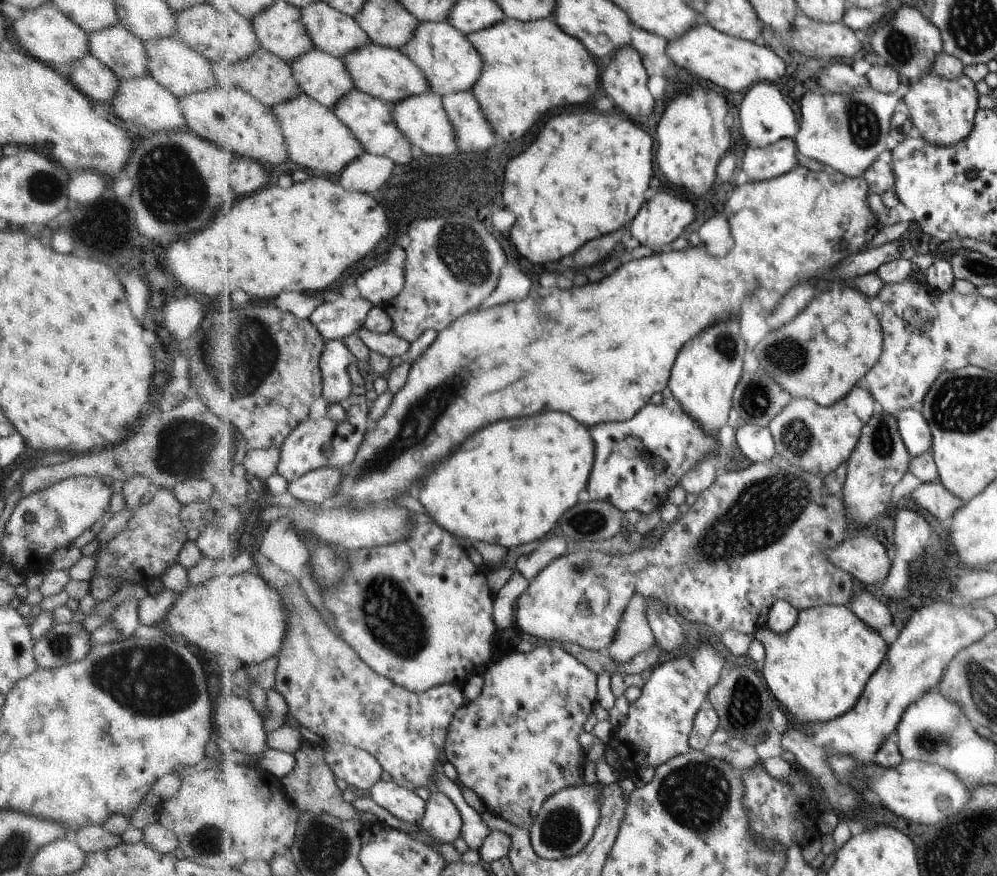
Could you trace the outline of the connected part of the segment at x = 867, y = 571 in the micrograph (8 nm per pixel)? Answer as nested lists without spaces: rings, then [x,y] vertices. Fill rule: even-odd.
[[[860,533],[848,537],[836,548],[830,547],[825,557],[838,568],[858,578],[868,588],[886,578],[892,568],[886,546],[882,546],[876,538]]]

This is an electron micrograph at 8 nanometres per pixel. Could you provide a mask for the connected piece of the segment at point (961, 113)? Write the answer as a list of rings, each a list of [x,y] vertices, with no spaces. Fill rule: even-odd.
[[[934,72],[922,76],[919,81],[909,84],[904,97],[913,126],[920,131],[921,137],[940,146],[956,145],[964,141],[974,129],[978,94],[969,76],[963,74],[955,79],[947,79]]]

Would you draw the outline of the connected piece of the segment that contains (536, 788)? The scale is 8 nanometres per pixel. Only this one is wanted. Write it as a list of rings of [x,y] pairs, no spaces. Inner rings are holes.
[[[540,646],[528,653],[516,650],[512,654],[495,659],[482,675],[484,684],[480,695],[475,700],[468,701],[466,706],[457,712],[457,716],[450,729],[445,754],[458,770],[459,780],[470,790],[474,790],[485,804],[486,810],[498,815],[502,820],[512,823],[514,826],[529,830],[544,801],[549,796],[552,796],[552,793],[557,793],[563,788],[578,786],[583,783],[580,776],[582,776],[584,760],[587,759],[582,746],[580,746],[578,737],[584,731],[584,722],[588,720],[590,712],[592,712],[592,704],[596,700],[596,673],[591,671],[589,667],[580,662],[574,655],[566,654],[560,646],[558,648],[556,646]]]

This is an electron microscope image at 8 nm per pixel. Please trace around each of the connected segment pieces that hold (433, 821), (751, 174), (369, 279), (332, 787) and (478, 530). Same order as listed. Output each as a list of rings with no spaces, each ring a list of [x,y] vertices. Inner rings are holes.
[[[444,791],[431,792],[429,807],[422,827],[430,836],[453,843],[462,837],[465,820],[453,798]]]
[[[783,138],[766,148],[750,148],[746,150],[744,170],[750,181],[763,181],[776,178],[794,170],[798,166],[796,158],[796,139]]]
[[[388,262],[368,270],[366,274],[359,276],[356,281],[356,285],[362,294],[361,298],[371,300],[375,305],[384,306],[385,302],[396,298],[404,290],[407,283],[406,273],[406,269],[402,266],[388,264]]]
[[[308,742],[295,752],[298,759],[297,769],[283,778],[287,793],[290,794],[297,808],[302,811],[312,811],[315,813],[332,813],[342,820],[360,820],[360,814],[354,804],[344,800],[344,792],[336,782],[337,774],[333,766],[328,762],[327,750],[322,745],[314,746]]]
[[[542,412],[536,414],[532,418],[516,418],[516,420],[502,420],[494,426],[486,426],[482,430],[478,430],[466,446],[462,446],[462,450],[458,450],[450,460],[442,462],[434,472],[430,472],[428,478],[423,479],[424,484],[420,486],[416,493],[421,498],[424,506],[429,510],[428,514],[442,527],[448,529],[453,535],[457,535],[460,539],[470,540],[470,542],[485,542],[506,547],[507,549],[519,544],[528,544],[534,540],[542,540],[544,534],[554,526],[554,522],[561,518],[566,510],[570,510],[570,506],[574,506],[578,502],[578,492],[582,488],[587,487],[588,478],[590,478],[590,470],[592,470],[595,461],[595,444],[590,438],[590,432],[586,426],[582,426],[580,422],[576,422],[570,414],[562,414],[562,412]]]

